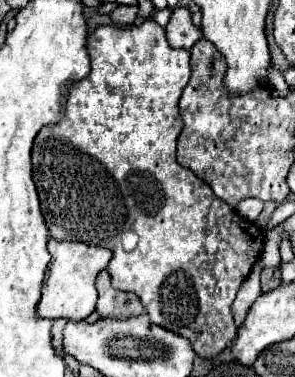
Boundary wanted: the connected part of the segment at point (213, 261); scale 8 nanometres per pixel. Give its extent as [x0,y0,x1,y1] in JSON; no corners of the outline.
[32,18,264,360]

